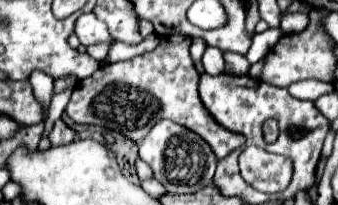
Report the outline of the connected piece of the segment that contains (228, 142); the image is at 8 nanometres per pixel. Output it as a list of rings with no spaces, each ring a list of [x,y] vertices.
[[[164,37],[150,53],[100,67],[90,77],[78,81],[78,87],[72,91],[66,105],[68,117],[74,123],[100,125],[118,131],[134,141],[142,141],[156,121],[172,119],[174,123],[186,125],[198,133],[208,145],[212,145],[214,155],[224,159],[228,153],[242,147],[246,137],[218,125],[214,117],[210,117],[208,109],[202,107],[202,99],[198,95],[200,73],[190,59],[188,47],[188,37]]]

